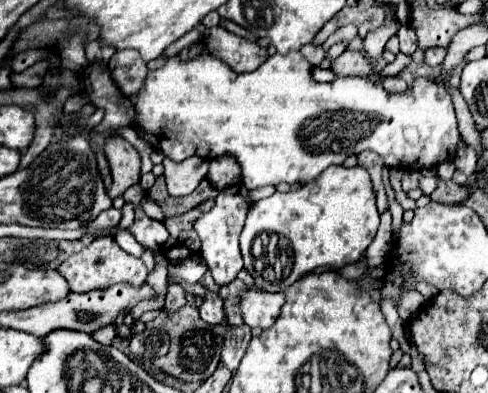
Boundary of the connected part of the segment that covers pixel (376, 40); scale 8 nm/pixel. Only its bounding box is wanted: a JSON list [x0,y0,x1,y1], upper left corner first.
[363,16,399,62]

